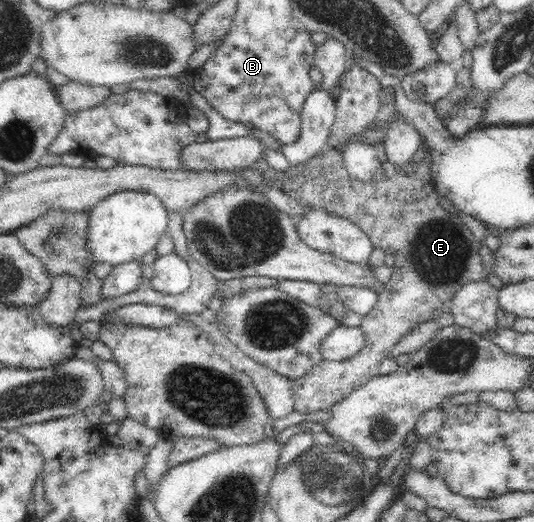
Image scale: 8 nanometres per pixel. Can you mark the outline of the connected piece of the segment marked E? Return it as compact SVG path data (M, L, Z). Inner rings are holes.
M324 148L323 151L321 151L317 156L310 158L306 163L291 166L291 170L287 170L284 176L282 172L277 172L271 168L271 166L269 166L269 164L265 162L265 159L262 157L260 157L254 164L252 164L254 169L262 169L262 173L266 173L266 175L272 175L272 177L281 177L284 179L286 182L282 183L281 190L289 197L295 199L297 203L300 203L302 206L308 205L308 207L322 207L329 213L334 213L335 215L349 219L349 221L356 223L358 227L361 228L369 238L371 238L371 242L375 248L380 248L383 252L395 256L395 266L392 268L394 274L391 275L391 279L389 279L389 282L385 284L384 289L378 293L379 299L377 301L377 305L375 305L375 309L373 309L373 311L371 311L367 317L363 317L363 321L360 324L360 328L363 330L363 332L365 332L365 345L363 345L359 353L356 353L353 357L350 357L345 361L332 362L322 359L321 363L314 365L314 369L311 369L310 373L303 375L303 377L299 378L298 380L293 380L292 392L293 397L295 398L294 411L308 414L312 411L331 409L334 404L336 404L338 401L341 401L346 395L349 395L349 393L353 392L359 387L363 387L367 381L370 381L373 379L373 377L380 375L379 369L381 362L385 360L386 357L391 356L391 352L393 351L395 344L403 337L403 335L409 333L410 329L413 329L416 325L422 324L425 321L436 320L437 317L441 317L441 315L445 315L445 313L450 313L453 299L456 297L456 293L458 292L459 288L462 288L462 286L466 285L468 282L485 279L484 266L482 265L483 261L481 256L478 254L479 241L473 235L471 230L469 230L469 228L467 228L467 226L461 222L461 219L459 219L457 216L447 213L445 210L443 210L443 207L439 205L437 196L435 196L435 187L431 179L431 164L432 159L429 151L427 151L427 155L424 157L424 161L414 166L411 164L411 162L409 162L407 165L395 165L386 160L379 166L379 169L375 172L375 175L372 177L372 179L366 182L349 177L349 174L343 165L342 153L337 152L337 150L333 150L333 148Z

